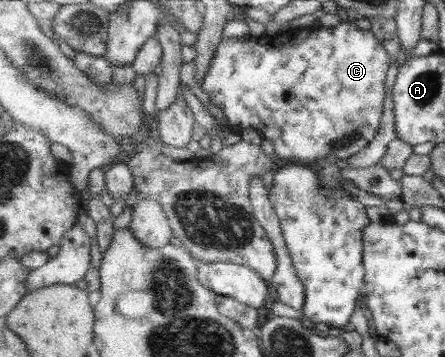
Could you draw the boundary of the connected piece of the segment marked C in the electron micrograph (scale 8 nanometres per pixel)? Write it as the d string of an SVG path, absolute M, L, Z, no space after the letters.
M351 19L338 22L336 25L329 27L317 25L310 28L290 28L273 35L266 33L261 34L259 37L249 35L242 40L236 37L221 37L216 44L217 47L214 49L209 67L202 77L200 89L209 97L211 103L215 107L219 107L221 113L225 115L227 130L240 133L243 129L254 129L262 139L271 141L273 146L272 158L276 160L276 164L303 164L310 166L326 160L340 163L363 149L363 147L366 147L378 132L384 103L383 80L385 79L385 71L389 67L388 61L390 57L381 46L379 40L369 30L359 30L351 22Z

